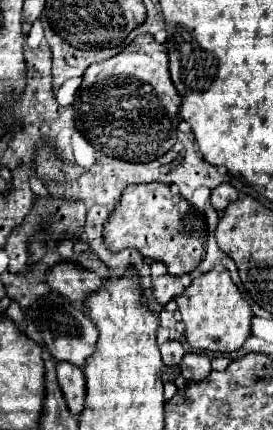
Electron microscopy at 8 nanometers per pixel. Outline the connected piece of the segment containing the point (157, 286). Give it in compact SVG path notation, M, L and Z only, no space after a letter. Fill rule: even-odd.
M157 262L151 264L151 280L153 280L153 298L165 306L169 300L179 296L185 290L185 286L177 276L171 276L165 270L159 270L161 266L163 264L157 264Z

